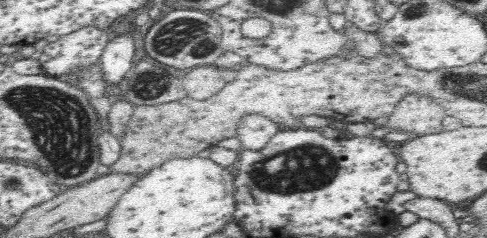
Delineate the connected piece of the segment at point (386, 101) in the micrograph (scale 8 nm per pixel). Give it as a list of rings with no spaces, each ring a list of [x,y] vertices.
[[[348,50],[338,56],[322,59],[293,68],[292,70],[274,70],[262,68],[252,63],[244,62],[237,67],[237,75],[234,80],[227,82],[224,88],[207,98],[199,101],[186,96],[183,99],[156,104],[156,106],[138,106],[133,108],[132,116],[126,125],[123,137],[119,139],[121,153],[118,162],[109,166],[114,173],[132,174],[132,172],[144,172],[148,168],[156,168],[158,164],[164,164],[172,158],[190,158],[224,138],[237,136],[237,122],[247,114],[262,114],[272,122],[278,124],[281,129],[301,128],[301,116],[325,116],[332,121],[351,122],[353,119],[365,119],[368,122],[376,122],[386,125],[386,117],[392,113],[397,103],[406,96],[406,76],[414,72],[414,67],[406,68],[402,56],[380,56],[374,59],[364,59]]]

